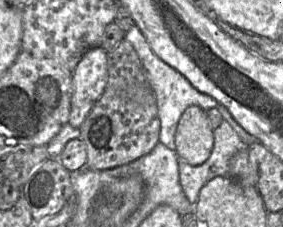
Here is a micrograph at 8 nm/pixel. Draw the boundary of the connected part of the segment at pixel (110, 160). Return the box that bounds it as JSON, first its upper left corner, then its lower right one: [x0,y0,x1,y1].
[80,39,160,170]

